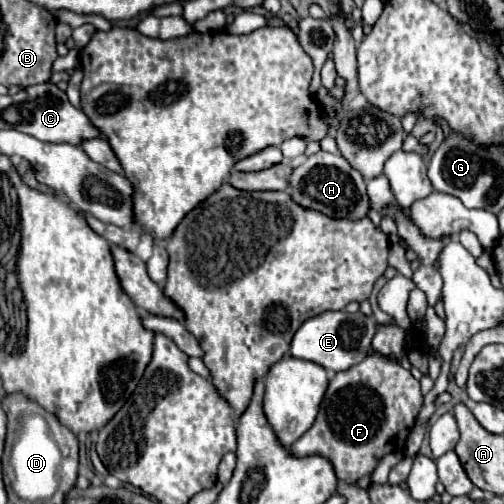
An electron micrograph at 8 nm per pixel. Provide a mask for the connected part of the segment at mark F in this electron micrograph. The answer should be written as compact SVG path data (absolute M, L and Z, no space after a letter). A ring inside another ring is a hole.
M372 352L360 364L334 374L312 428L302 434L290 450L294 456L322 454L334 464L338 480L356 482L372 474L382 456L398 450L398 438L400 450L404 450L422 402L420 380L398 360Z

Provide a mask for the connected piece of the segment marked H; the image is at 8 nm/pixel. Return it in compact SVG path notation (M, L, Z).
M324 150L308 156L308 160L292 172L290 194L300 206L320 210L322 214L336 218L364 218L370 210L366 182L360 172L354 170L346 158Z

